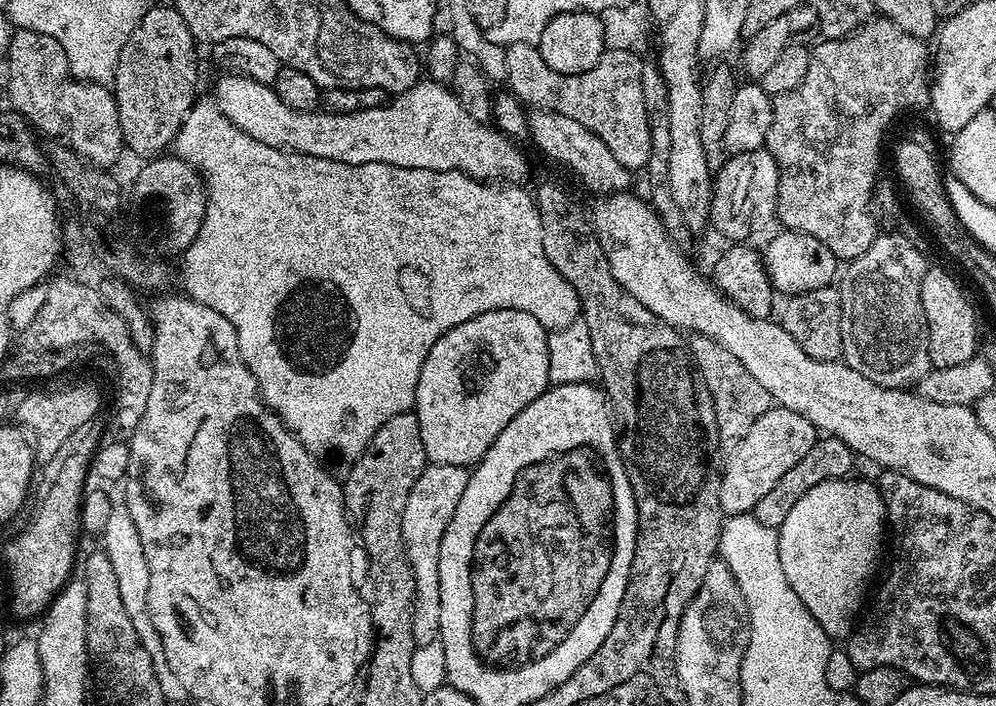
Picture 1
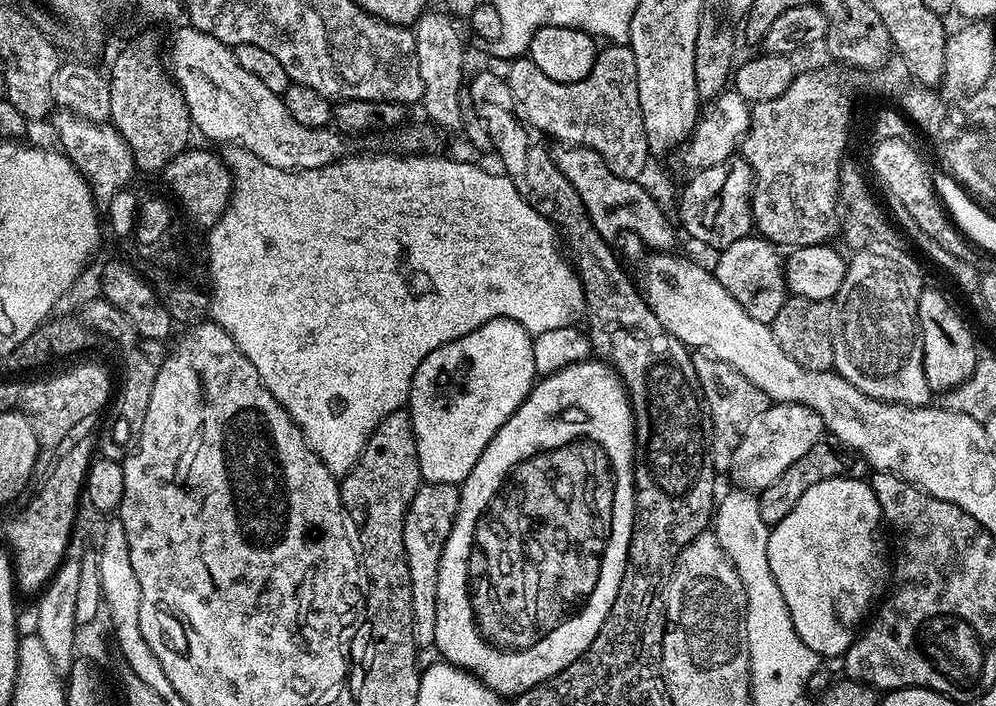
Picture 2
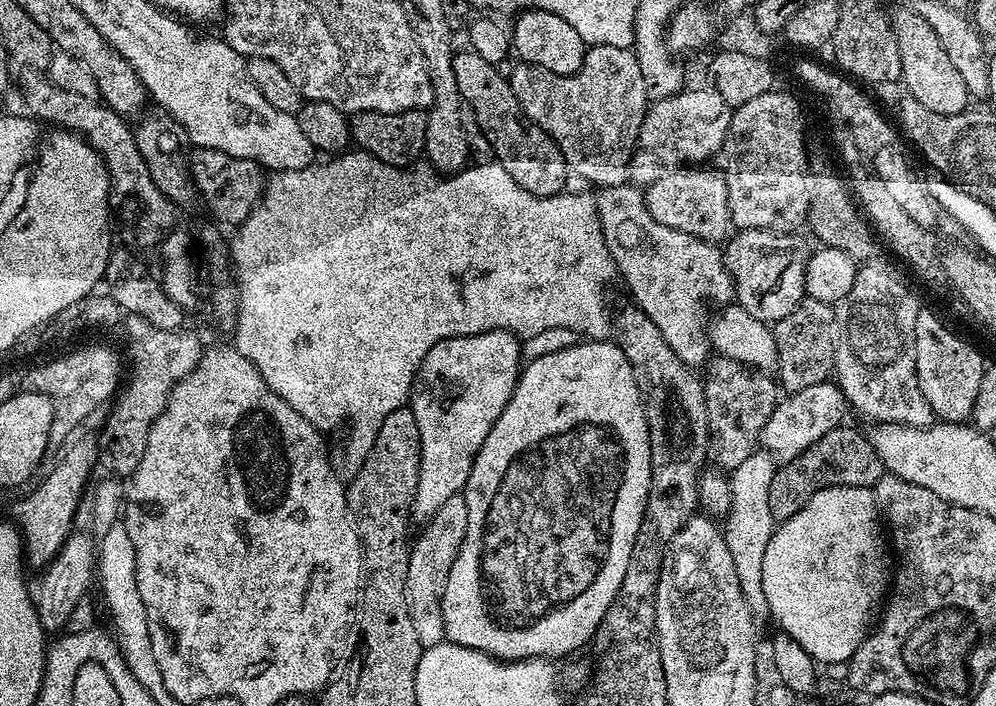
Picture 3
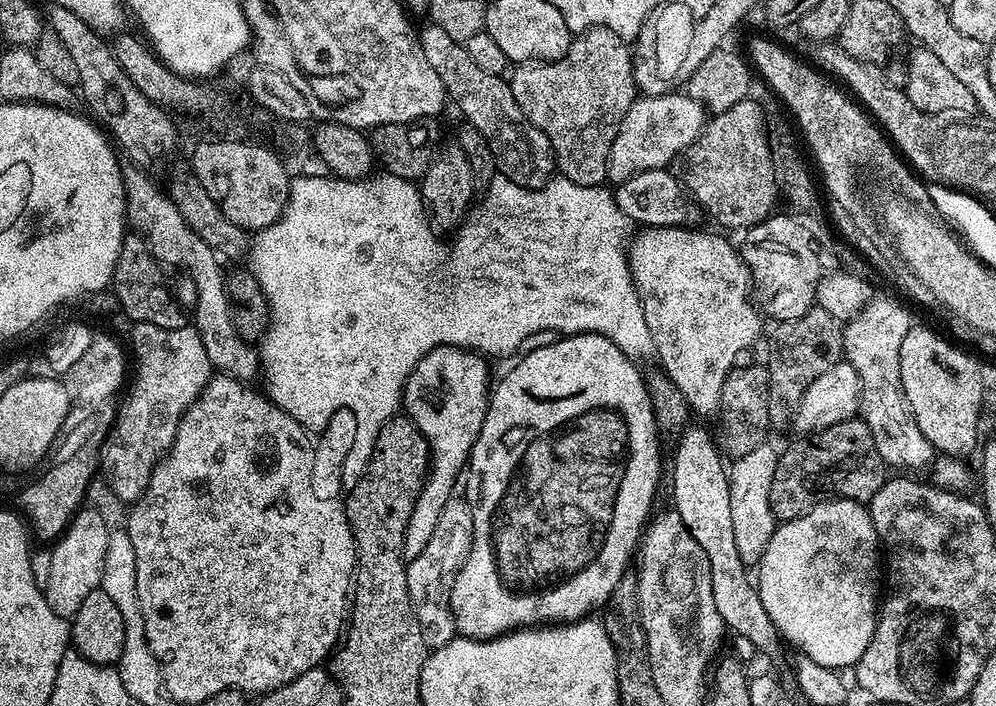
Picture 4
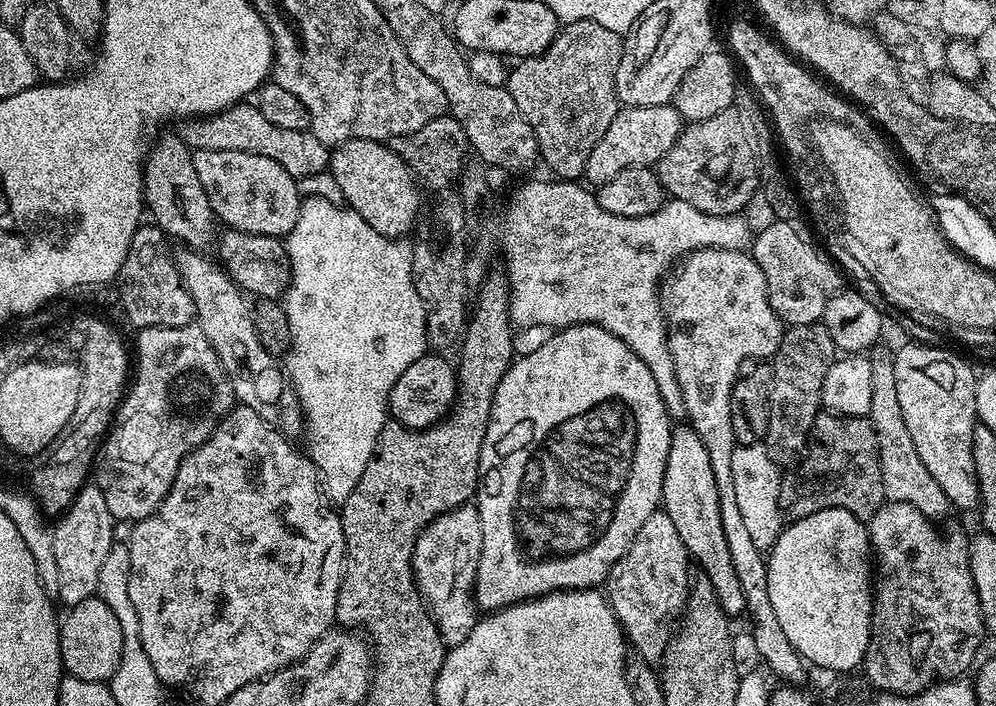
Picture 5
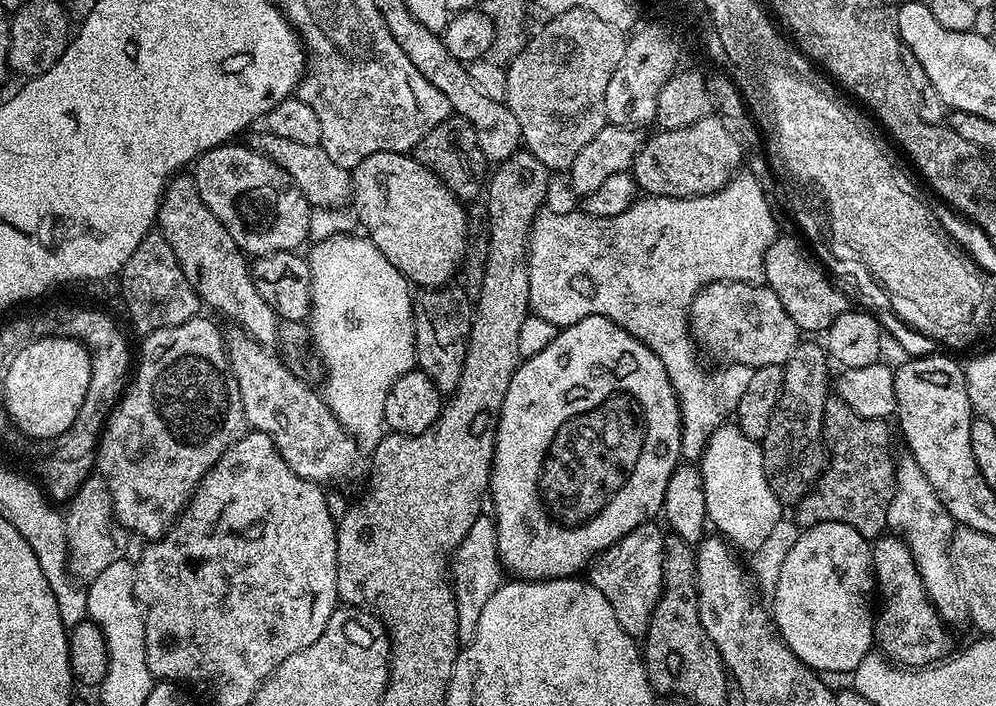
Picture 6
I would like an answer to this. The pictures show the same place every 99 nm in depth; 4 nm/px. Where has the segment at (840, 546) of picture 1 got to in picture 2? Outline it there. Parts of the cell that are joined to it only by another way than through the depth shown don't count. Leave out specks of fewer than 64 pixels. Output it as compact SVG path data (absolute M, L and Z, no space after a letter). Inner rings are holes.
M839 476L826 478L826 482L818 482L818 486L810 486L810 490L798 498L798 506L794 506L794 510L790 510L782 522L771 525L768 534L770 574L774 574L778 590L782 590L782 598L790 610L798 638L802 638L802 642L806 642L817 657L843 657L856 640L861 627L860 619L864 615L867 617L877 601L885 595L890 584L890 564L884 561L885 524L884 511L871 483L867 479Z

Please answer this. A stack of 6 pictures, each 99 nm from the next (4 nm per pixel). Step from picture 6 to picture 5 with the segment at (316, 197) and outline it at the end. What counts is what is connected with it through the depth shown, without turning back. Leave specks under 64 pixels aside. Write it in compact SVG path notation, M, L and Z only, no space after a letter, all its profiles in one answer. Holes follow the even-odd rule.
M241 102L212 116L189 118L179 125L178 135L193 150L238 150L242 154L262 154L262 158L274 158L286 174L297 178L316 176L328 167L329 145L318 142L310 130L286 130L274 126L258 110L255 103Z

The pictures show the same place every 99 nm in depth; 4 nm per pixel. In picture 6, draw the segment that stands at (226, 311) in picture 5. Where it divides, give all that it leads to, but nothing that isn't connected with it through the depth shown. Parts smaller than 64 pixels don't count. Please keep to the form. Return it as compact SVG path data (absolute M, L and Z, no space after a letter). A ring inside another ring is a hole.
M232 330L232 333L227 333L226 336L226 347L228 350L228 365L232 367L232 373L234 378L238 382L238 394L242 398L242 410L244 411L244 419L249 429L266 434L274 442L276 452L284 459L286 466L290 470L294 470L294 474L298 474L302 478L307 480L313 480L314 483L321 486L329 486L328 484L336 484L339 480L348 480L356 471L360 468L360 455L362 455L361 449L358 447L356 439L348 435L348 431L338 422L338 418L334 418L334 414L330 410L327 403L325 403L323 395L313 385L307 384L305 380L300 380L295 374L293 374L283 360L280 359L279 355L273 354L272 356L265 345L259 344L258 341L252 339L251 336L246 332L239 330Z

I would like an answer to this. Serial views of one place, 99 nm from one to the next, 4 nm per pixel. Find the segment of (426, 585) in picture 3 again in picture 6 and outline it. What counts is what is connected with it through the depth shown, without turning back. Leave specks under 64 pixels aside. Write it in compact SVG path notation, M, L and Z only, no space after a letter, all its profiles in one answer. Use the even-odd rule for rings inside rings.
M481 514L450 557L450 583L456 594L458 638L461 645L468 644L474 638L478 630L478 614L482 614L486 602L490 602L490 594L494 594L494 590L498 590L502 583L500 572L502 565L498 554L496 521L491 515Z

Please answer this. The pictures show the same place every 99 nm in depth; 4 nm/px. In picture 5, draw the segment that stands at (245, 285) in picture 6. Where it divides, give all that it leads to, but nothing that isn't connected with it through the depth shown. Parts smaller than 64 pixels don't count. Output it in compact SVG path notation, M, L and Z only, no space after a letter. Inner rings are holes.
M178 134L162 136L147 149L144 158L144 207L151 223L158 225L165 236L181 240L183 247L204 250L217 235L218 221L194 171L193 149Z

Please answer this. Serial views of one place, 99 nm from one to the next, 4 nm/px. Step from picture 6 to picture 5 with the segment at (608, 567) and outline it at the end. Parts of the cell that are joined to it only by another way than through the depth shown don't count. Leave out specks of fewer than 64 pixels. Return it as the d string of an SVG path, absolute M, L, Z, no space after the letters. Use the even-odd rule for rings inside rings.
M658 510L642 522L642 530L638 530L626 554L622 554L622 558L618 558L616 565L608 571L606 599L627 643L636 647L633 648L635 655L641 656L647 664L656 666L663 661L670 639L668 627L677 623L688 603L688 564L689 552L679 538L670 515Z

